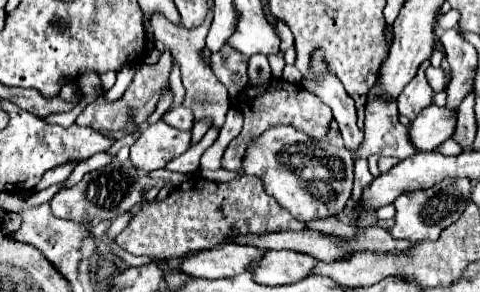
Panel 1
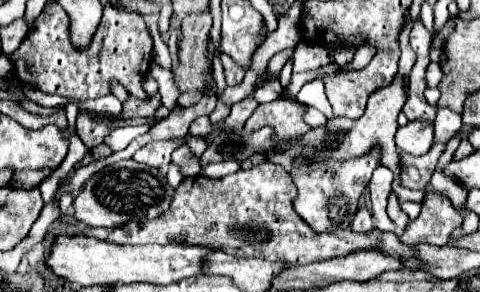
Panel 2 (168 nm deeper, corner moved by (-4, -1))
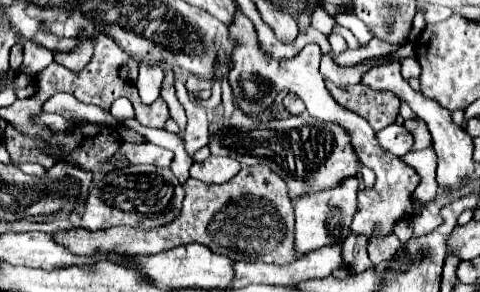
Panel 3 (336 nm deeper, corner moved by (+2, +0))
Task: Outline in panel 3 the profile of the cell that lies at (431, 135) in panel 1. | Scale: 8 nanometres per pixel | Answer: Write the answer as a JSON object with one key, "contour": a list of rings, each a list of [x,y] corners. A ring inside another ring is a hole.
{"contour":[[[392,123],[390,127],[378,131],[376,133],[376,139],[378,139],[378,145],[384,151],[388,151],[388,153],[392,153],[396,157],[406,155],[410,151],[412,143],[414,143],[412,141],[412,135],[402,125],[396,125],[396,123]]]}

